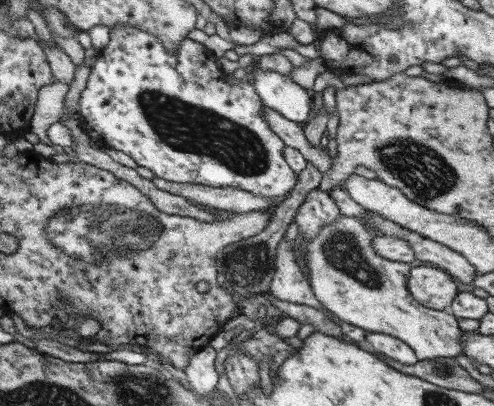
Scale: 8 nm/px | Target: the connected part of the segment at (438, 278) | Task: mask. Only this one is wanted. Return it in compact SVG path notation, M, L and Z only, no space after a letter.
M430 264L411 267L407 277L407 290L425 308L448 310L457 292L457 281L446 271Z

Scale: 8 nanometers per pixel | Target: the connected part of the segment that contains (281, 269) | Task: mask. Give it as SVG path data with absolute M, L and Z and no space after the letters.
M281 240L275 248L275 266L268 292L283 302L303 304L321 310L330 318L333 314L327 312L313 294L305 276L295 263L293 252L291 252L291 241Z

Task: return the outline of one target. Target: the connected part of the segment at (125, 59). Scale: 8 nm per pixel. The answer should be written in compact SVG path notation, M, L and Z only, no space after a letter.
M122 25L111 27L109 38L108 43L101 50L97 50L95 62L89 67L87 83L80 94L76 111L82 127L95 147L102 150L105 148L119 150L119 152L123 152L123 154L127 154L129 158L132 158L135 164L147 168L157 178L163 178L163 180L168 180L169 182L200 184L213 188L239 187L271 200L281 199L289 194L289 191L293 189L293 185L297 183L297 174L287 166L283 158L282 150L285 148L283 141L271 131L271 127L265 123L265 117L261 115L263 114L263 111L261 111L262 103L251 86L251 80L246 80L244 87L229 86L226 82L225 73L213 61L213 53L209 52L203 44L187 38L177 42L177 50L175 52L165 52L159 39L134 27Z

